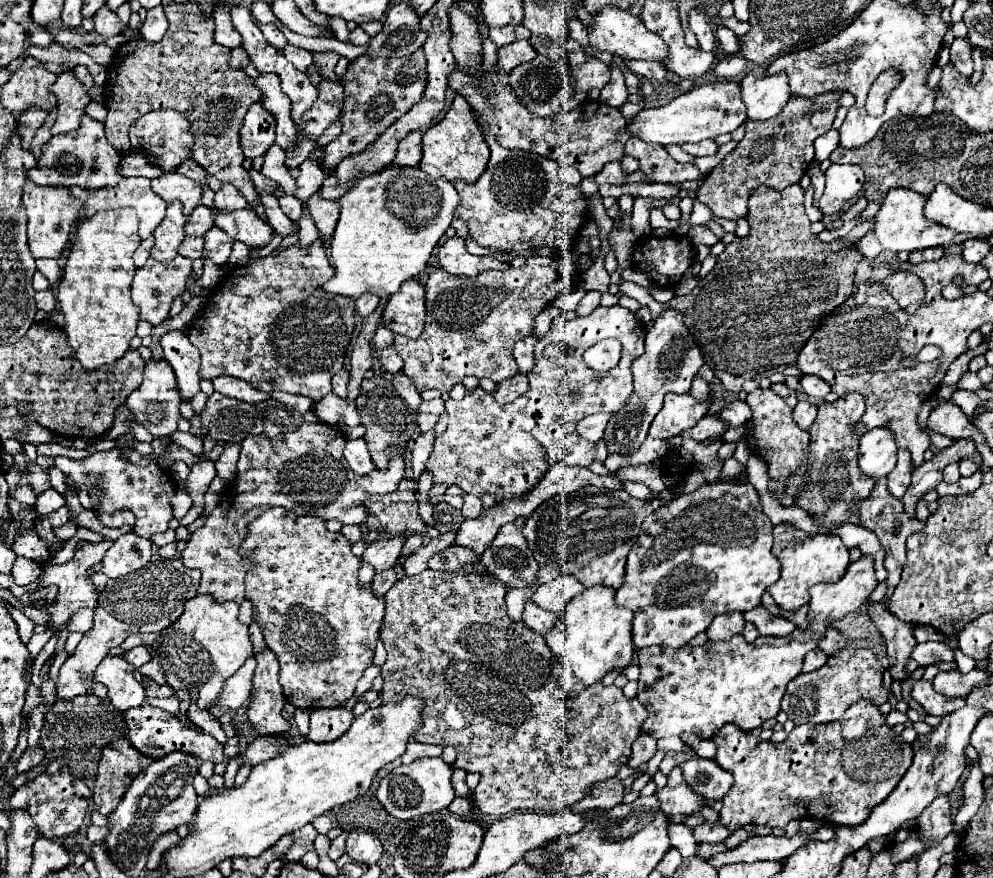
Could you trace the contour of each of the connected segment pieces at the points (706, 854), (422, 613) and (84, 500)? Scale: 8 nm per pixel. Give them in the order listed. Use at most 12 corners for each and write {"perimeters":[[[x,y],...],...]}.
{"perimeters":[[[701,844],[699,858],[709,862],[713,852],[725,852],[729,848],[721,844]],[[491,576],[385,594],[383,704],[425,702],[483,814],[617,776],[645,706],[585,686]],[[119,448],[55,466],[93,512],[131,510],[137,532],[169,528],[171,476]]]}

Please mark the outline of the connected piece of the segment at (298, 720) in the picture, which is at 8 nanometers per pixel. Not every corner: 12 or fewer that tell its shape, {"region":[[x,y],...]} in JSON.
{"region":[[295,710],[295,724],[303,736],[309,730],[311,710]]}

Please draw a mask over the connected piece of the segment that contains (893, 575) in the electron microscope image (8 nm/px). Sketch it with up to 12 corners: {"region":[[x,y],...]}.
{"region":[[883,478],[857,504],[861,526],[885,550],[889,602],[905,564],[905,540],[925,522],[909,518]]}

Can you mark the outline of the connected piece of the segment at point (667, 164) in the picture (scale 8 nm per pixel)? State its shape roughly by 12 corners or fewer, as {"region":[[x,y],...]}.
{"region":[[627,140],[649,182],[695,180],[695,164],[675,162],[663,146]]}

